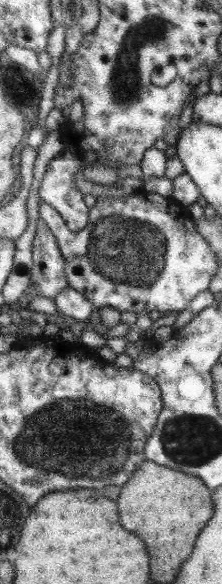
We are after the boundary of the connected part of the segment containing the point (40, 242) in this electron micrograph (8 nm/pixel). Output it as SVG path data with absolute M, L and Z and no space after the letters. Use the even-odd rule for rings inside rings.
M38 219L35 226L34 237L31 245L32 267L29 271L30 286L36 288L36 295L54 300L58 292L68 288L66 277L66 266L62 254L59 252L59 246L56 244L55 237L49 232L42 219Z

